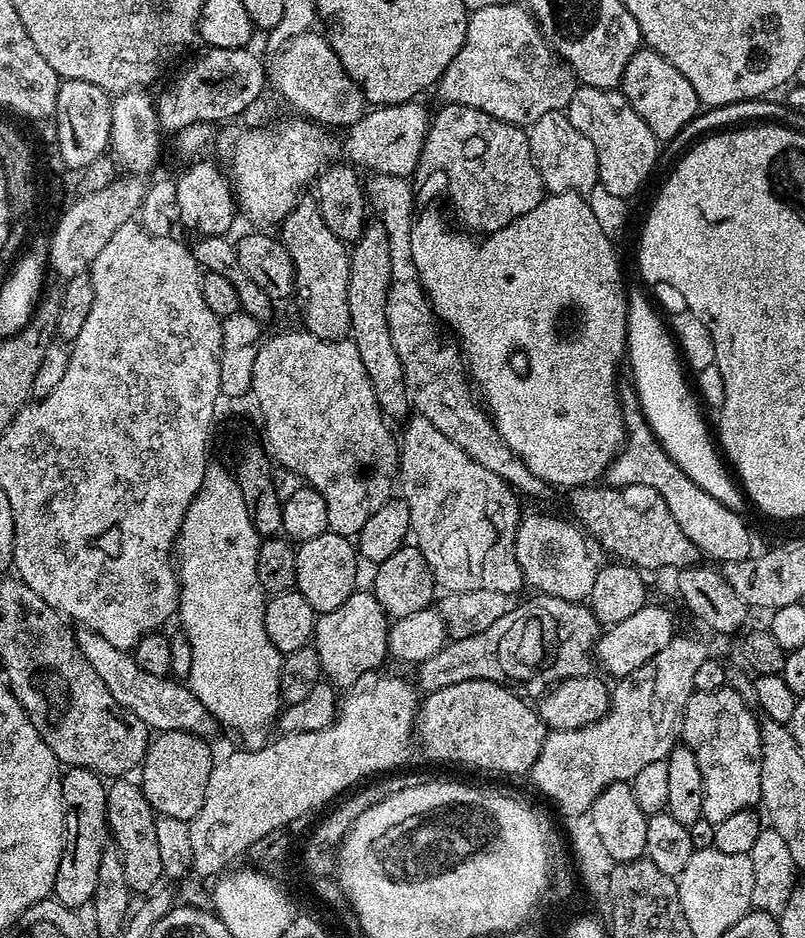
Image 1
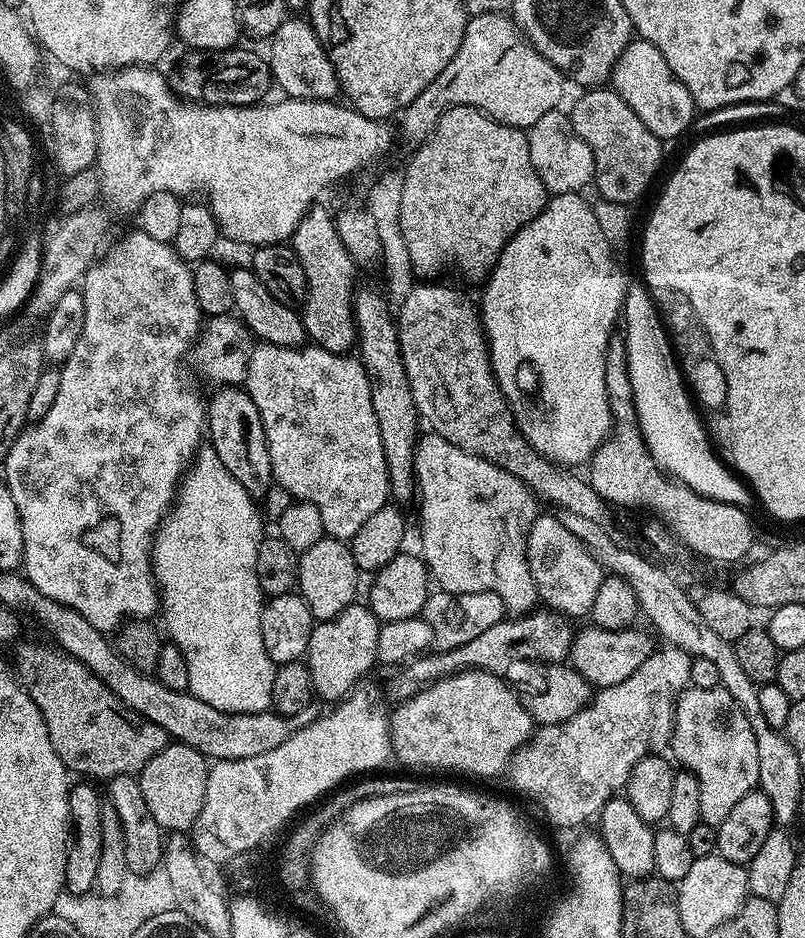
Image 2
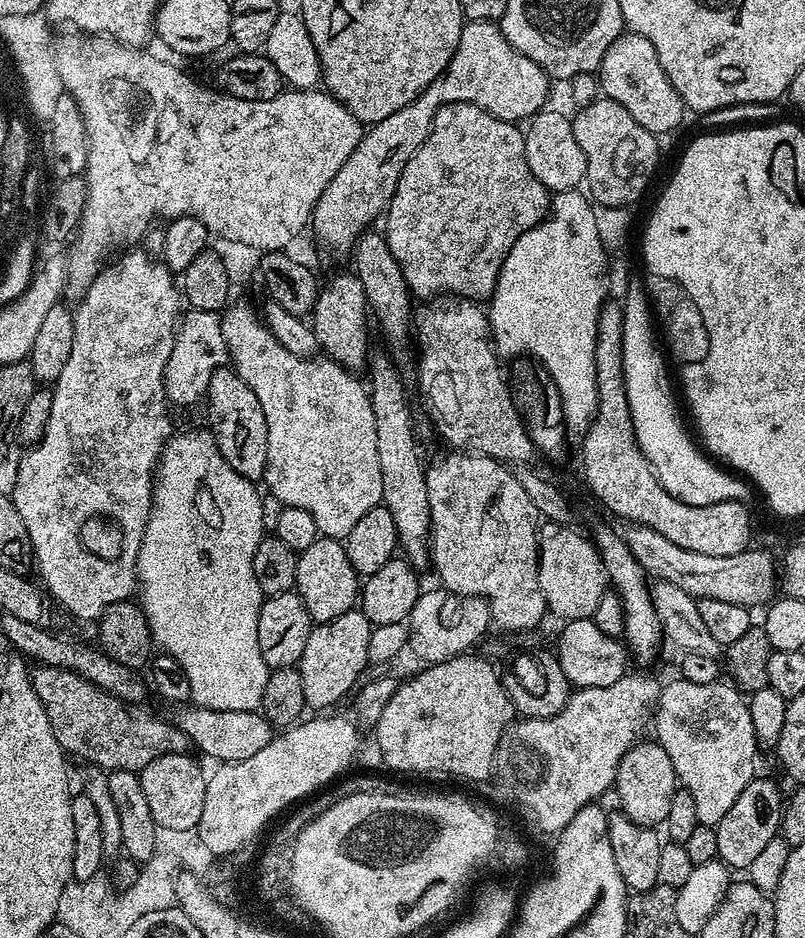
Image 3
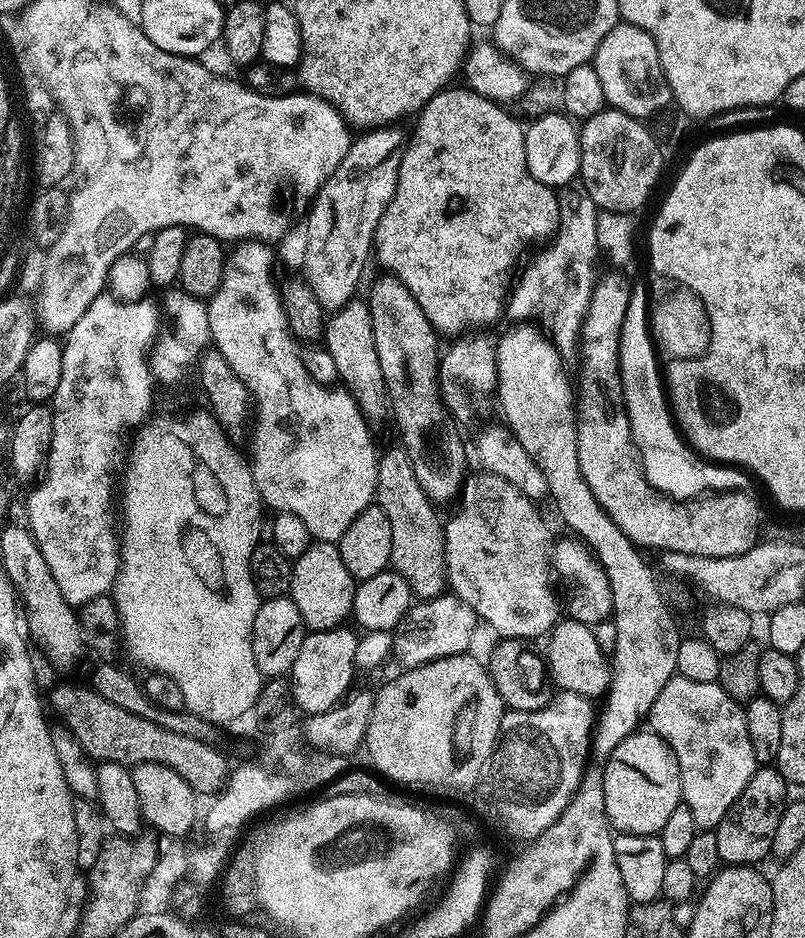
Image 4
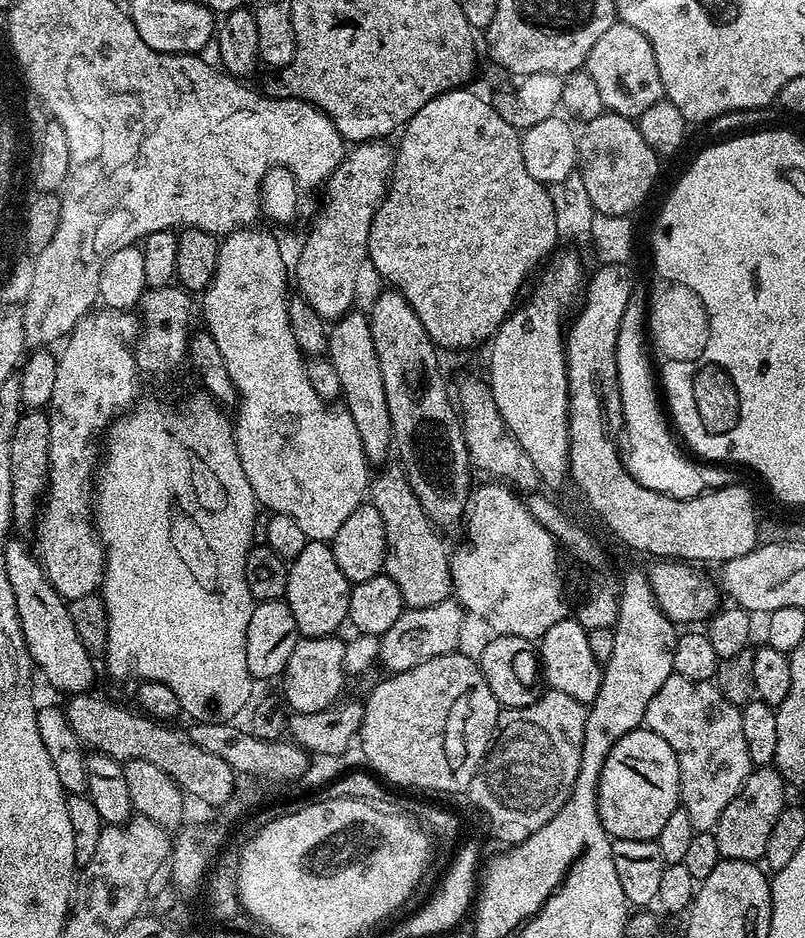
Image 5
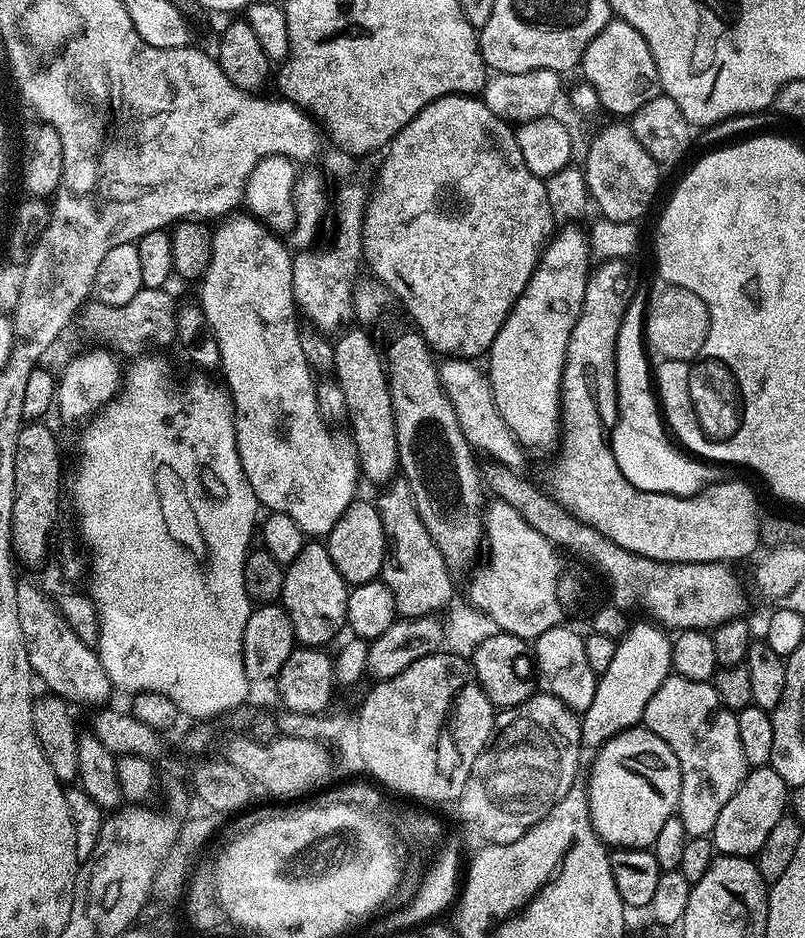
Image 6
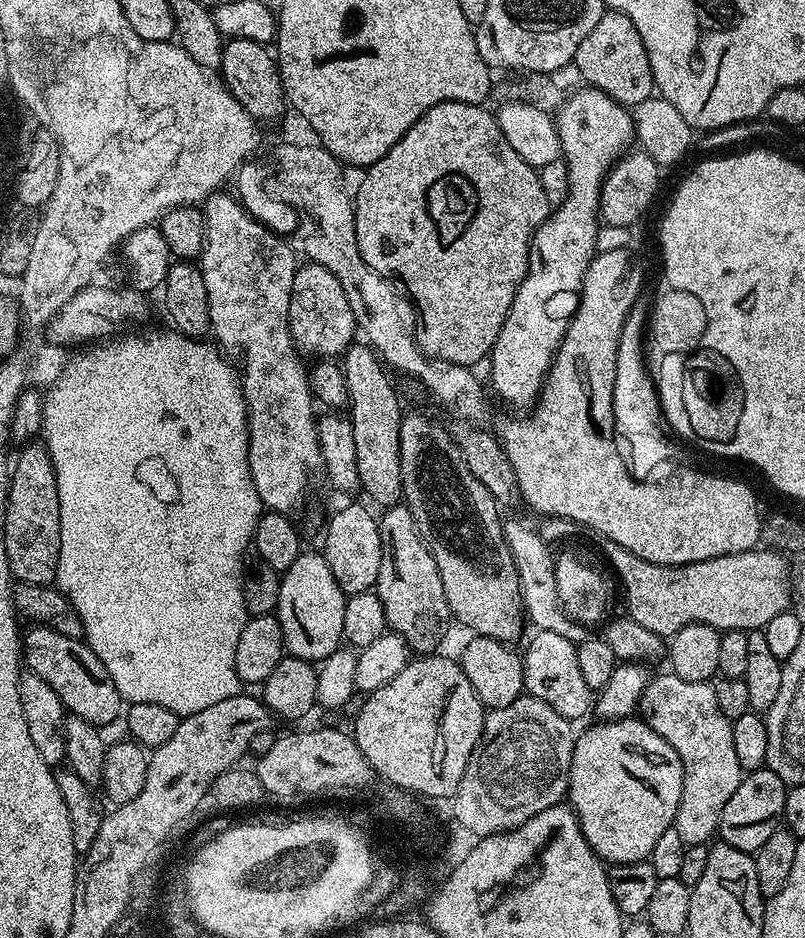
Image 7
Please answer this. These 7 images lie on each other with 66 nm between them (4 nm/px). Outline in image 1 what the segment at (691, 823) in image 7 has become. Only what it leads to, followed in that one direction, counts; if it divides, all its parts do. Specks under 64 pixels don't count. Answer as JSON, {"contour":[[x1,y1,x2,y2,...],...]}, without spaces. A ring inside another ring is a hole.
{"contour":[[725,686,713,692,693,691,686,702,682,722,683,747,698,758,702,770,702,817,712,824,721,824,730,814,760,804,759,775,762,769,760,720,750,704,735,689]]}

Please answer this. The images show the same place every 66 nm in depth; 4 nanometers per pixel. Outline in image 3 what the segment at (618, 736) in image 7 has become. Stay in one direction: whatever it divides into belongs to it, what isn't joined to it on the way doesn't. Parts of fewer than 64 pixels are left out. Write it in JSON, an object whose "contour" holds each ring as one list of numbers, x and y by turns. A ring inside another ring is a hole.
{"contour":[[637,742,624,753,618,762,614,793,620,799,619,811,629,816,634,822,644,824,648,828,663,825,666,814,670,814,670,798,674,798,678,787,678,777,674,770,674,762,670,762,670,754,662,750,655,742]]}

